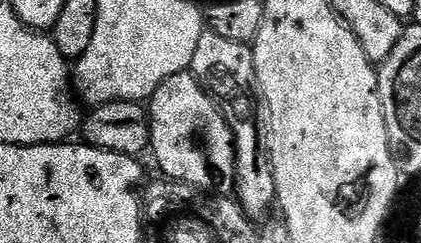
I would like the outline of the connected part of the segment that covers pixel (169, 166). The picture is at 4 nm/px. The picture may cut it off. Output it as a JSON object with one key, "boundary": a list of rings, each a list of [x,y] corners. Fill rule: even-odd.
{"boundary":[[[190,72],[169,76],[149,99],[150,153],[168,179],[227,196],[235,190],[235,137],[217,105]]]}

